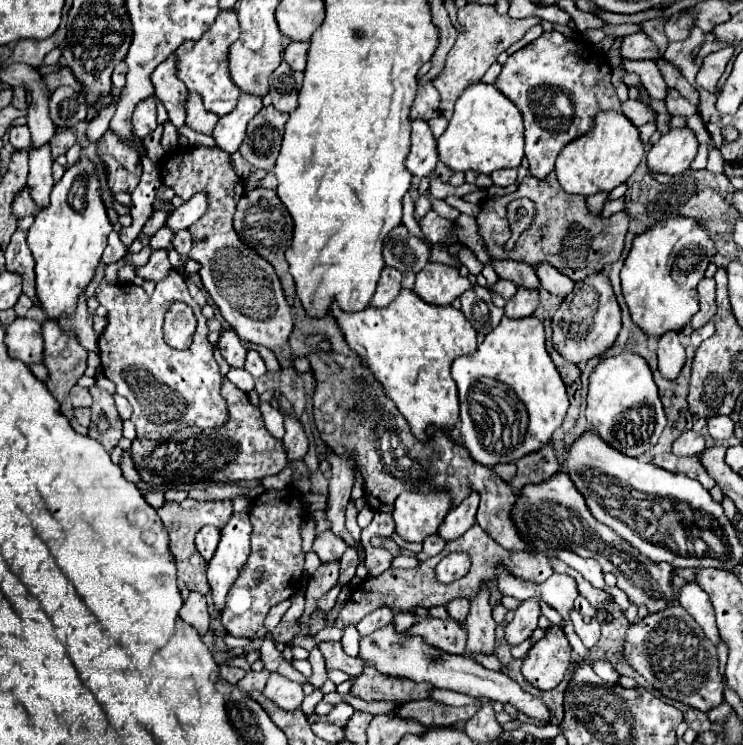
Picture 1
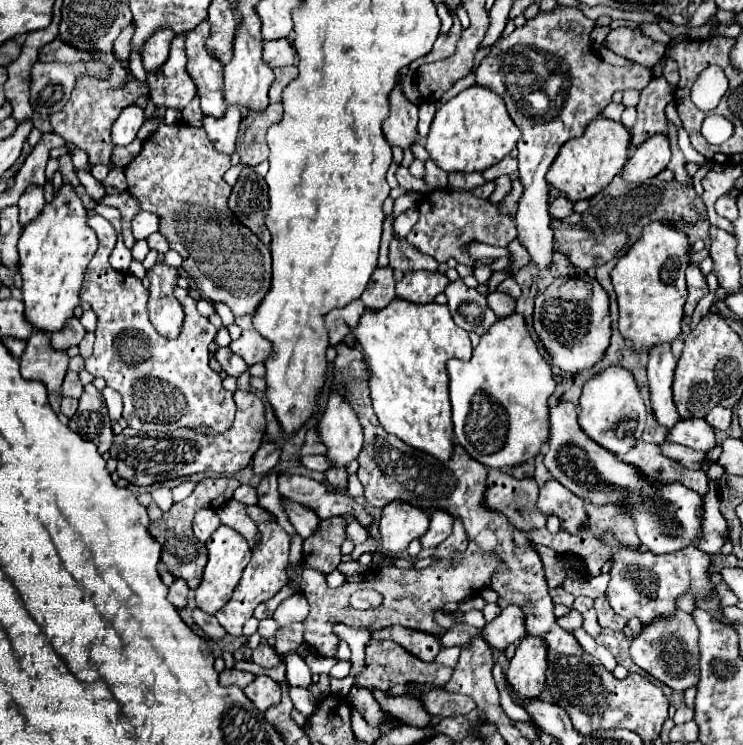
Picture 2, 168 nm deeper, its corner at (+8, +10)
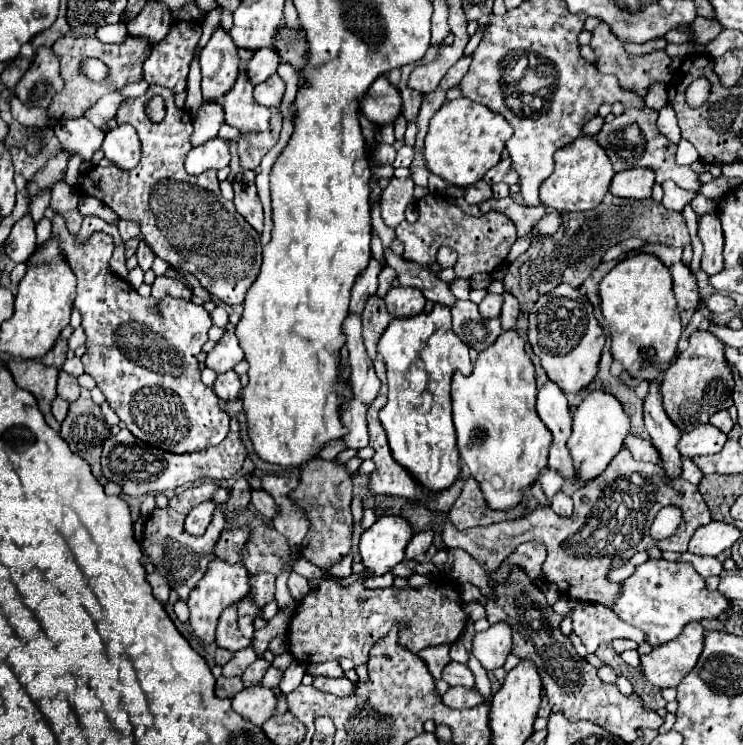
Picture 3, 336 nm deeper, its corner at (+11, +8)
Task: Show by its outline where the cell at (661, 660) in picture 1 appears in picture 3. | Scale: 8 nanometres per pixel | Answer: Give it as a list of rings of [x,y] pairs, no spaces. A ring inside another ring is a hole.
[[[701,622],[689,624],[689,628],[685,628],[685,632],[681,632],[681,636],[677,636],[673,642],[657,646],[651,650],[651,654],[641,656],[645,678],[659,688],[677,686],[697,664],[703,650],[703,638],[705,630]]]

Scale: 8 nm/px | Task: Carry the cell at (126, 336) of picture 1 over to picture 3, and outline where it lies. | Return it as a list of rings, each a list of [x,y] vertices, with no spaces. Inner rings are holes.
[[[55,214],[51,218],[51,224],[53,224],[51,238],[59,240],[61,252],[65,260],[69,260],[67,264],[77,276],[75,308],[81,312],[83,318],[81,328],[85,330],[87,336],[85,342],[87,352],[85,356],[81,356],[81,362],[85,366],[85,374],[89,374],[97,382],[97,388],[105,394],[107,404],[117,412],[121,422],[135,438],[155,448],[163,448],[173,454],[185,454],[217,446],[229,432],[229,416],[221,410],[221,400],[217,400],[213,388],[201,382],[197,362],[197,354],[201,352],[201,346],[207,342],[207,330],[213,326],[209,312],[205,312],[203,306],[180,298],[166,297],[157,301],[151,296],[149,298],[139,296],[137,290],[131,288],[127,280],[111,272],[108,261],[113,253],[113,240],[109,236],[97,232],[91,236],[87,244],[77,246],[75,236],[69,234],[63,216]],[[129,352],[135,352],[137,356],[131,360],[127,358]],[[127,388],[131,390],[133,400],[137,404],[141,402],[145,410],[127,410]]]

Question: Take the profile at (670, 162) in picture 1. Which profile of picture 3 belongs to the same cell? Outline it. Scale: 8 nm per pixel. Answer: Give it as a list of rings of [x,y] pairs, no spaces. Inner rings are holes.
[[[633,168],[625,170],[613,176],[609,192],[619,198],[633,198],[633,200],[645,200],[651,198],[651,188],[655,184],[653,172],[649,168]]]

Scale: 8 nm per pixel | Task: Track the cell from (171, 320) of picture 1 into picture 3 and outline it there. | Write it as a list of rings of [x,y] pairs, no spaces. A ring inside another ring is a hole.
[[[159,276],[155,278],[153,282],[153,292],[151,296],[161,300],[165,296],[173,296],[173,298],[185,298],[185,300],[191,300],[193,298],[193,292],[187,288],[187,284],[183,284],[181,280],[177,278],[167,278],[167,276]]]

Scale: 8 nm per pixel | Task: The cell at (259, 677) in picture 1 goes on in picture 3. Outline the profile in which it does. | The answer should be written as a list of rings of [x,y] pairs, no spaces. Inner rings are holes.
[[[235,676],[235,678],[219,678],[217,680],[217,686],[215,686],[215,694],[219,698],[233,698],[237,692],[243,690],[243,684],[241,684],[241,678]]]

